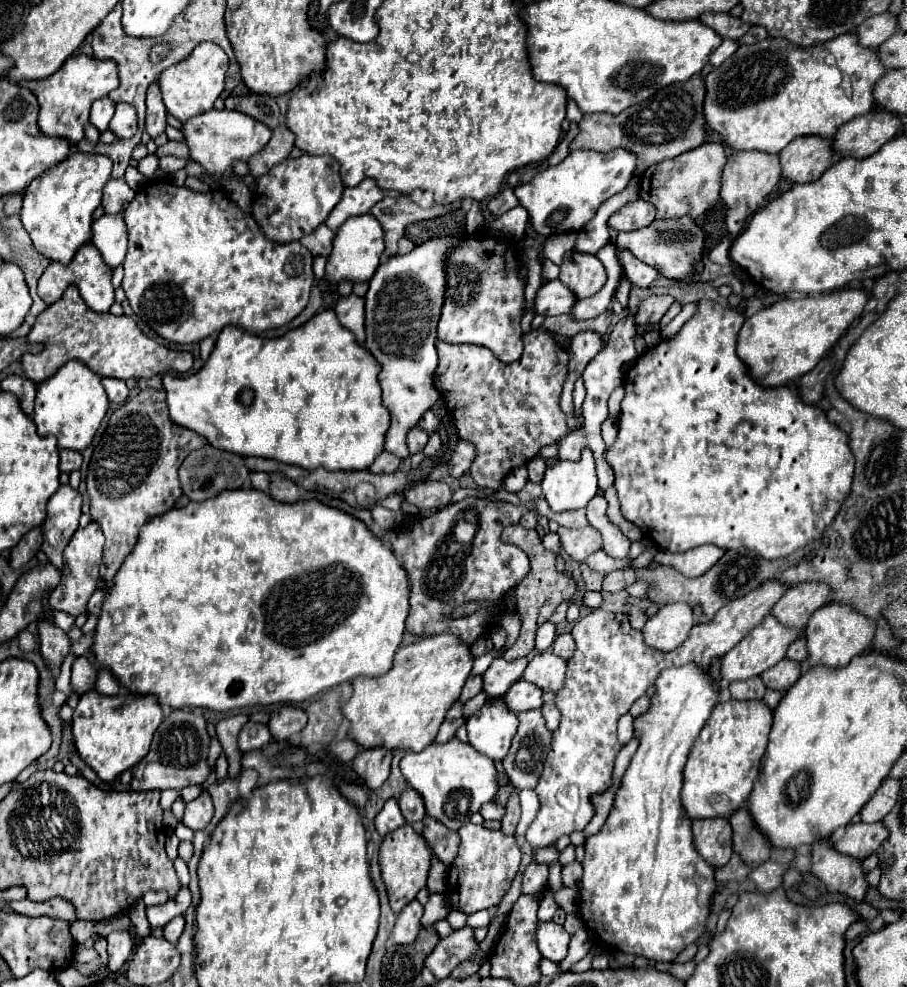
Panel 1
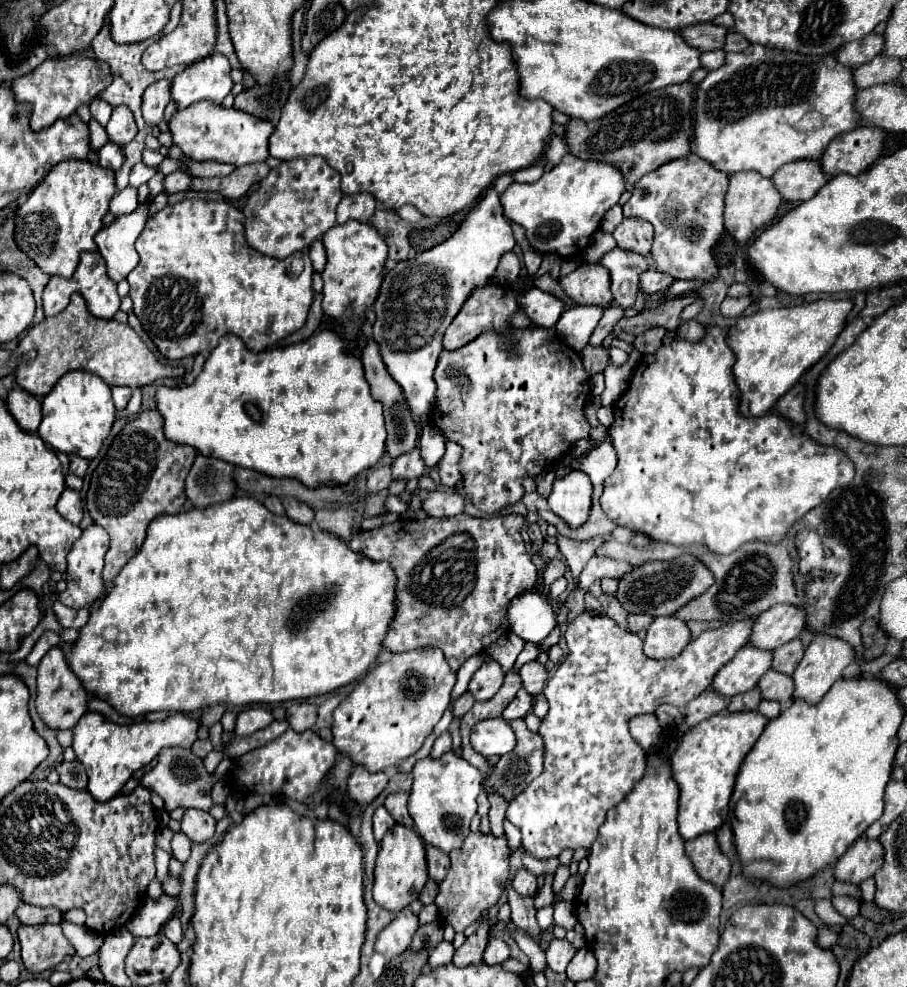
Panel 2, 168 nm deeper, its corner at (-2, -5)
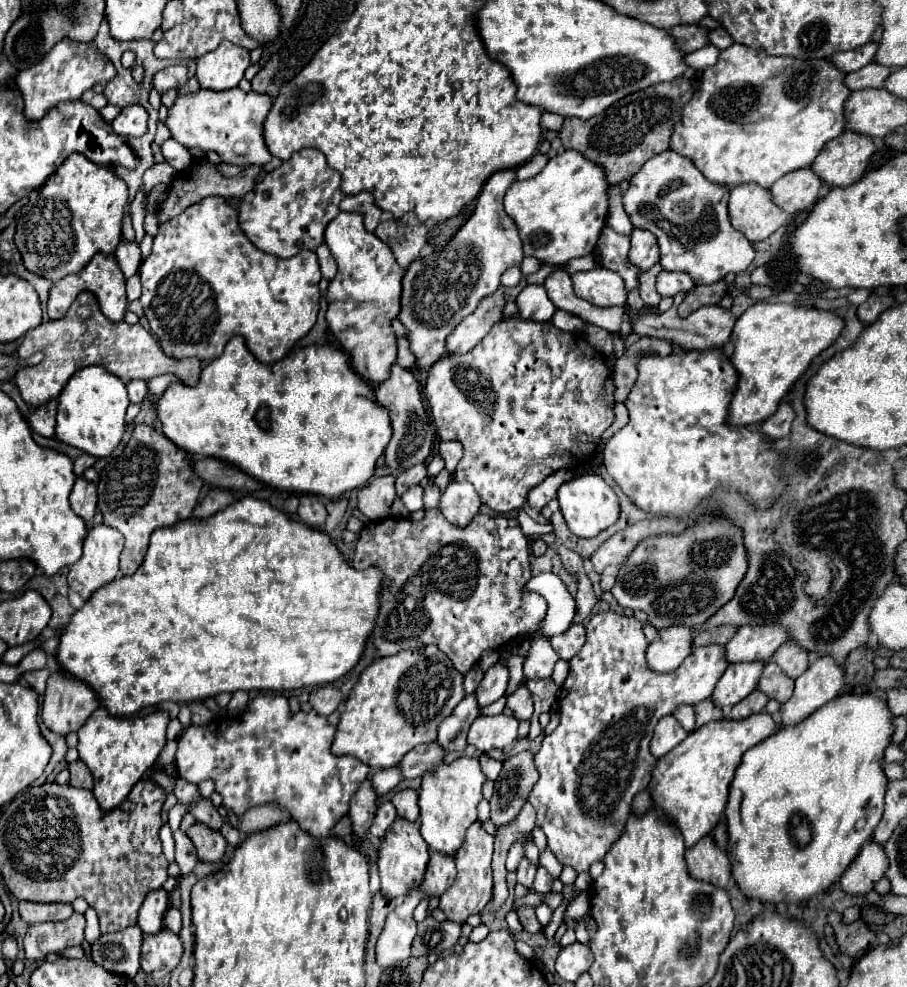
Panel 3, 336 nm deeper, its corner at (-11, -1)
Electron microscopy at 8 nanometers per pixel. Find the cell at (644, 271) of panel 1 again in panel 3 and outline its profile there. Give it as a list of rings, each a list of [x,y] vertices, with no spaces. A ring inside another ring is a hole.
[[[662,270],[656,278],[656,288],[662,296],[674,296],[678,292],[692,290],[694,282],[684,272],[666,272],[666,270]]]

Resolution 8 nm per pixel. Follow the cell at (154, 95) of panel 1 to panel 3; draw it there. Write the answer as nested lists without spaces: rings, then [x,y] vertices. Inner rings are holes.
[[[182,64],[168,66],[168,68],[160,70],[160,72],[156,72],[154,88],[156,88],[158,94],[164,94],[164,92],[168,92],[172,88],[176,88],[176,90],[182,88],[186,84],[186,80],[188,80],[188,68],[186,66],[182,66]]]

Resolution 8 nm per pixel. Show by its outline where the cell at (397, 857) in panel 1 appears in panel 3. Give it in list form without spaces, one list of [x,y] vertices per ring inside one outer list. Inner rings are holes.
[[[396,818],[394,824],[386,830],[384,840],[378,850],[378,872],[380,872],[380,892],[388,900],[406,898],[412,890],[416,890],[426,874],[428,866],[428,844],[420,834],[418,822],[408,822],[404,818]]]

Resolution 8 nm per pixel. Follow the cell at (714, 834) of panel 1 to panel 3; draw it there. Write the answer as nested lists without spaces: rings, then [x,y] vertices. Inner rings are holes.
[[[710,834],[700,838],[698,844],[694,844],[692,848],[686,850],[686,862],[688,862],[688,870],[694,878],[706,880],[720,888],[728,886],[730,876],[732,876],[730,860],[728,860],[726,852],[716,846],[716,842]]]

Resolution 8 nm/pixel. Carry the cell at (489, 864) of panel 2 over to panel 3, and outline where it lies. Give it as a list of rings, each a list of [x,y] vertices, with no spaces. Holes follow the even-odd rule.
[[[476,820],[468,828],[464,844],[460,846],[460,850],[454,856],[456,868],[458,868],[456,882],[440,896],[440,910],[446,914],[446,920],[464,924],[468,916],[480,914],[484,910],[484,906],[490,902],[490,898],[492,898],[492,868],[490,868],[492,844],[494,844],[494,836],[482,828],[480,820]]]

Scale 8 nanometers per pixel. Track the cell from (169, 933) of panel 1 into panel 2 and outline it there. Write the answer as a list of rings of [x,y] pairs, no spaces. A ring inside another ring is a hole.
[[[171,918],[171,920],[167,922],[167,926],[163,928],[163,934],[165,934],[173,944],[179,944],[179,942],[181,942],[181,938],[183,938],[179,918]]]

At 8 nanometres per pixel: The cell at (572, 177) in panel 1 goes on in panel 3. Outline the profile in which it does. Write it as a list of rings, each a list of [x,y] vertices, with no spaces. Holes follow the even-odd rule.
[[[576,150],[552,158],[534,178],[514,182],[504,196],[504,210],[518,226],[524,254],[546,264],[564,264],[590,254],[608,214],[608,188],[604,168]]]

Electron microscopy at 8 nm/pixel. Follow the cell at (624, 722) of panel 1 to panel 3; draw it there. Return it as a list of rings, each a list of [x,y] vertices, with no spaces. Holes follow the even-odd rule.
[[[664,716],[664,718],[660,718],[660,722],[654,728],[654,736],[652,736],[652,742],[650,742],[650,750],[652,750],[652,754],[656,758],[662,758],[678,742],[682,742],[684,736],[686,736],[686,732],[676,722],[676,718],[674,716]]]

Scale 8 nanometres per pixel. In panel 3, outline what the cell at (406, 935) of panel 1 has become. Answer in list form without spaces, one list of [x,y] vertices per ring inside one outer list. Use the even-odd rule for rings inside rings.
[[[414,890],[414,894],[408,894],[408,898],[404,898],[404,902],[396,906],[392,914],[388,914],[384,932],[376,942],[376,960],[382,968],[410,958],[410,944],[416,936],[416,920],[412,914],[418,902],[420,890]]]

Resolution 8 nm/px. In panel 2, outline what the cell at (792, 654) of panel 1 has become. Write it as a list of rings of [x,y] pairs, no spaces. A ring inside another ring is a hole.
[[[795,638],[773,650],[773,666],[771,668],[781,674],[791,676],[795,672],[795,666],[801,662],[801,658],[803,658],[803,646],[801,646],[801,640]]]

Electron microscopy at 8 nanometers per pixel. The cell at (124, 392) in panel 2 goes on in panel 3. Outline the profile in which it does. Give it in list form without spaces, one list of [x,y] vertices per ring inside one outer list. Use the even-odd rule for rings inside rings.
[[[130,380],[126,382],[126,388],[128,388],[128,396],[130,396],[130,402],[136,402],[140,404],[144,398],[146,398],[146,382],[144,380]]]

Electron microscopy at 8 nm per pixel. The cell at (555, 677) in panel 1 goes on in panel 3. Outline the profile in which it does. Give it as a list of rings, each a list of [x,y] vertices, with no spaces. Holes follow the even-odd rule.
[[[534,638],[532,648],[524,660],[524,678],[550,678],[558,654],[552,650],[546,638]]]

